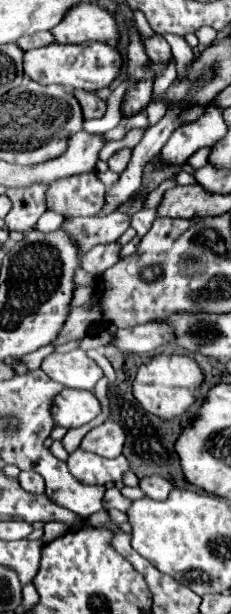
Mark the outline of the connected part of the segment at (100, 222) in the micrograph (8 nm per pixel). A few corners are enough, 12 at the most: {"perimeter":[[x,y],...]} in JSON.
{"perimeter":[[122,212],[64,222],[80,252],[116,242],[130,226]]}

